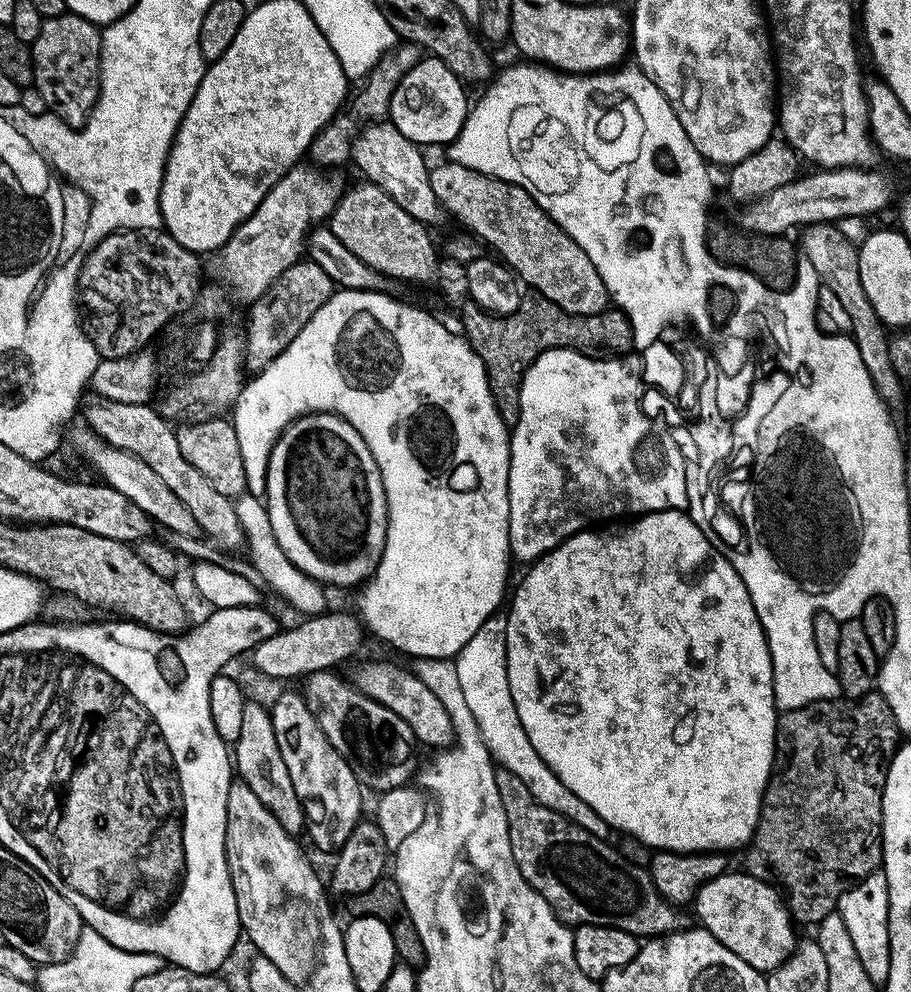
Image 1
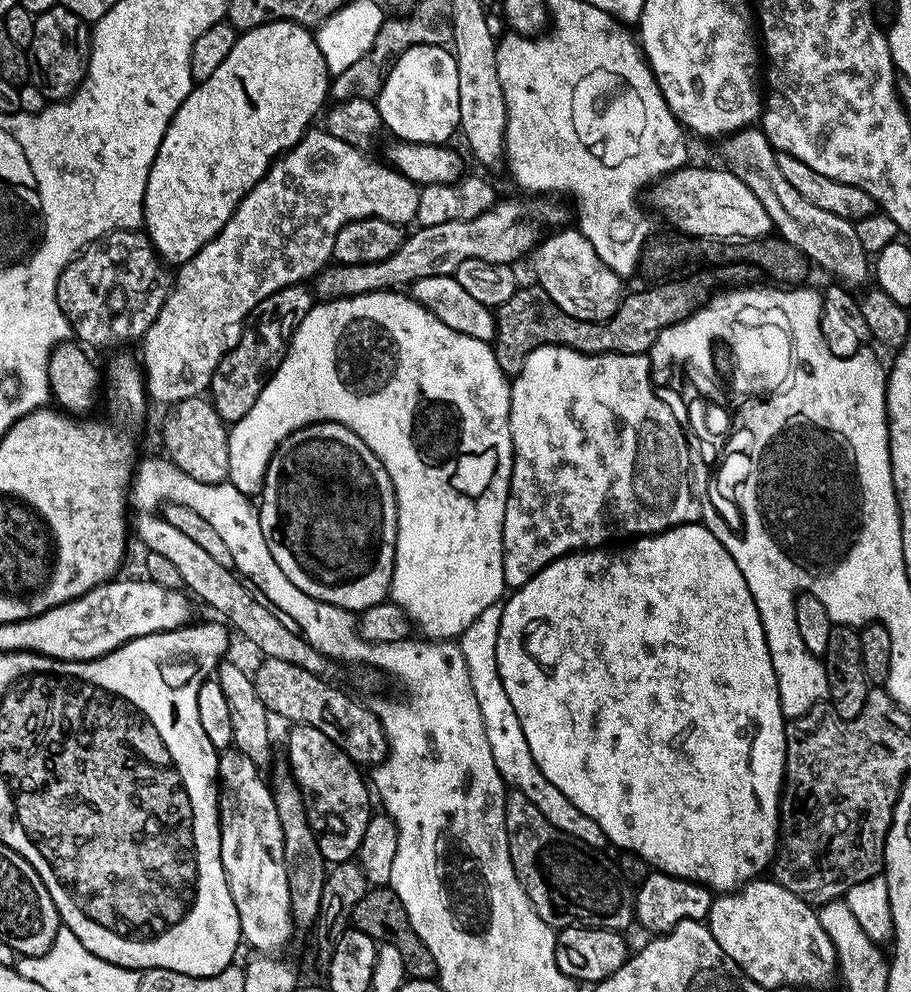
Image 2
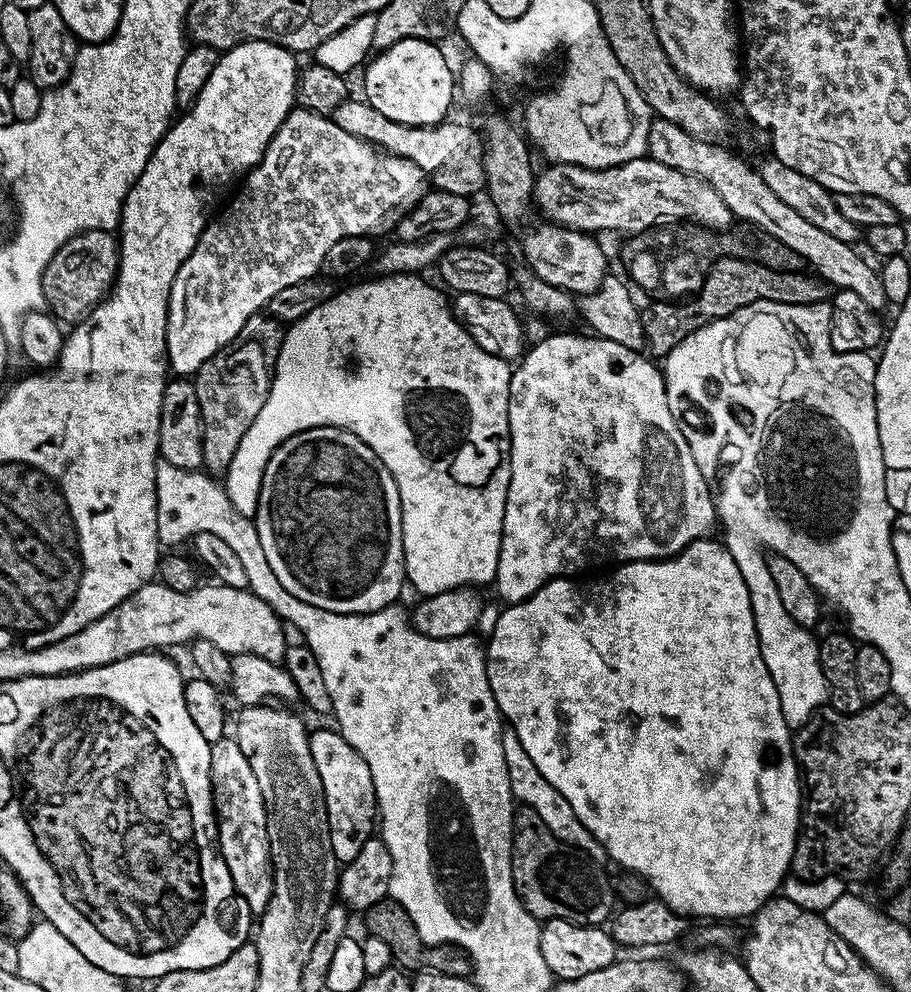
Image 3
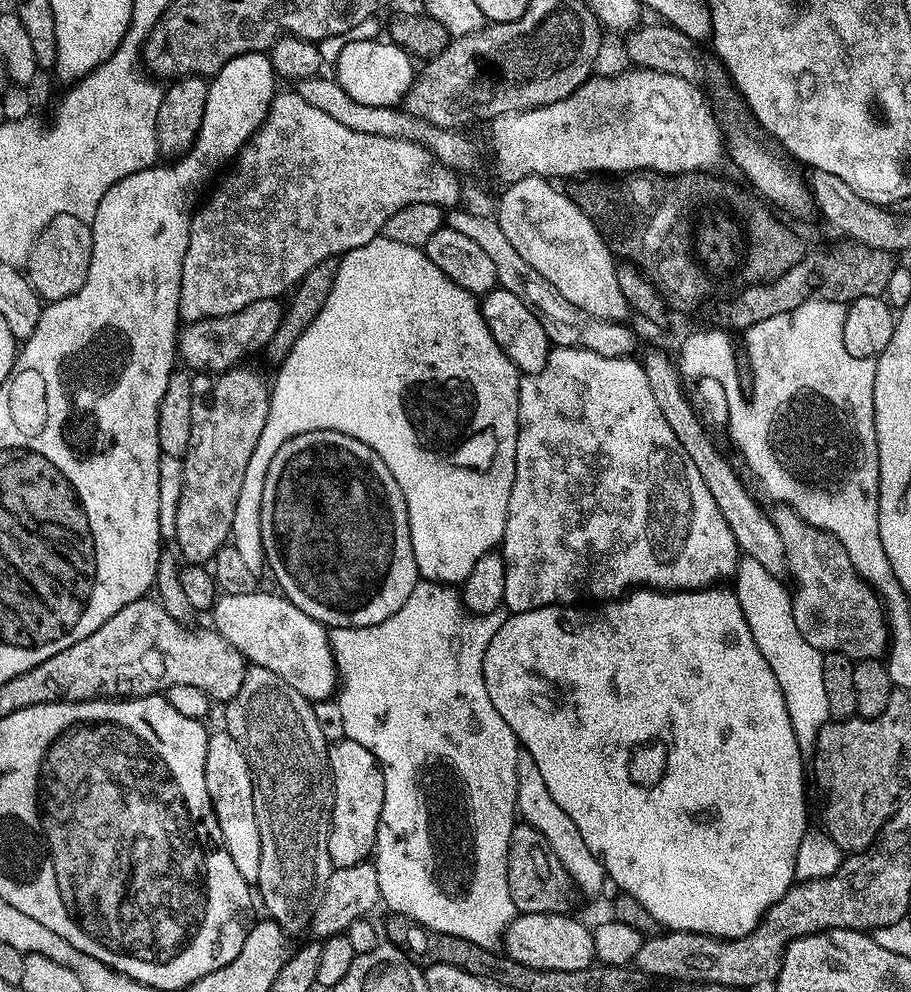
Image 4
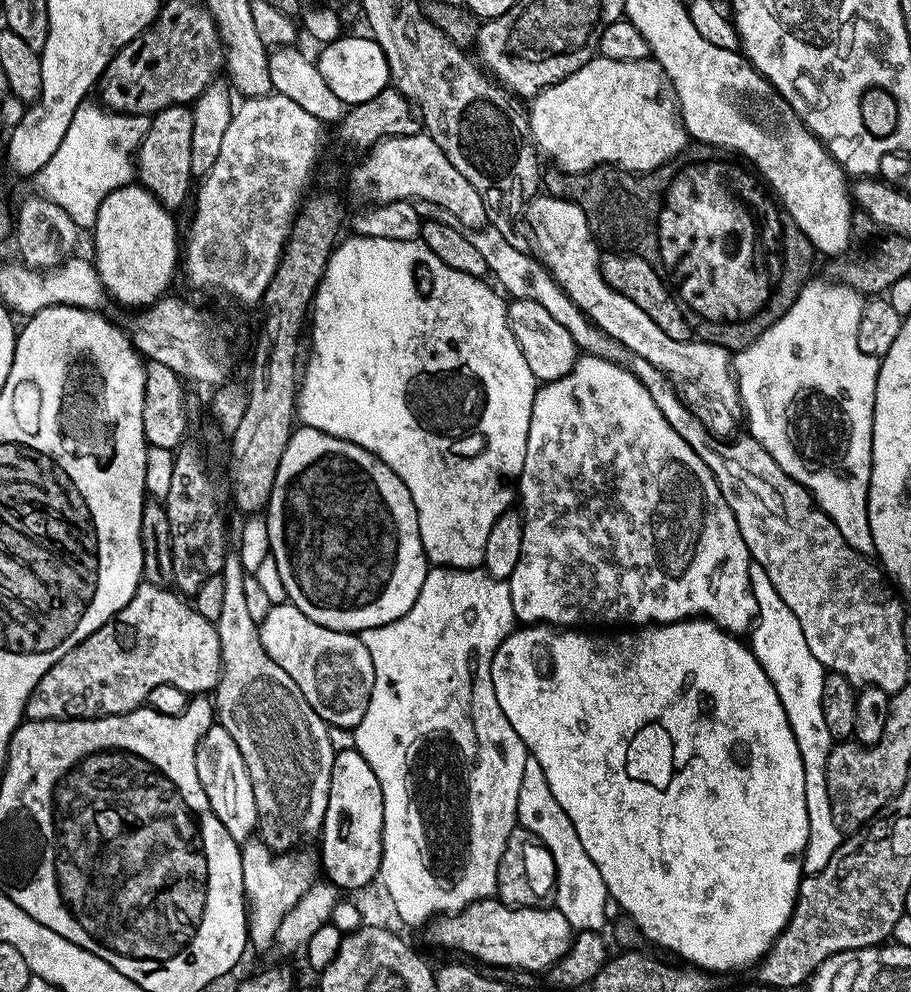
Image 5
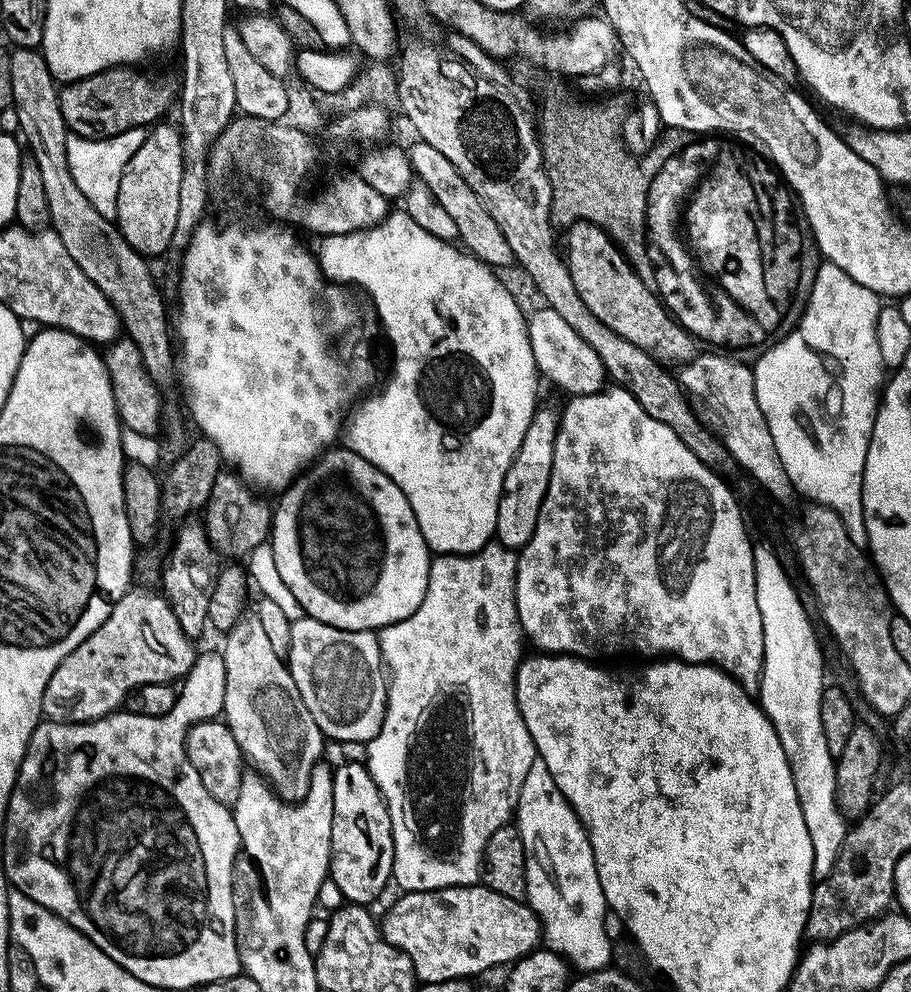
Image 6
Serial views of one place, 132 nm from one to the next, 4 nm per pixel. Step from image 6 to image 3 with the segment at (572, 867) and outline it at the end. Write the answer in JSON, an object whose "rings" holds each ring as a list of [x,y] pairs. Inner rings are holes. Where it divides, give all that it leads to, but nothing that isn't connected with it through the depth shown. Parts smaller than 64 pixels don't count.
{"rings":[[[511,730],[504,732],[502,750],[506,754],[506,770],[510,774],[513,797],[523,807],[536,811],[538,818],[542,818],[542,822],[546,822],[548,829],[560,840],[579,848],[581,852],[586,852],[593,858],[599,857],[602,849],[590,834],[590,830],[586,830],[586,826],[582,826],[582,822],[578,818],[578,814],[574,814],[570,802],[566,802],[566,798],[562,798],[562,794],[558,794],[558,790],[554,790],[554,786],[550,786],[550,782],[546,782],[546,778],[542,778],[542,770],[538,770],[538,766],[534,766],[534,758],[530,758],[530,754],[526,754],[526,749],[523,748],[522,742],[518,742],[515,732]]]}

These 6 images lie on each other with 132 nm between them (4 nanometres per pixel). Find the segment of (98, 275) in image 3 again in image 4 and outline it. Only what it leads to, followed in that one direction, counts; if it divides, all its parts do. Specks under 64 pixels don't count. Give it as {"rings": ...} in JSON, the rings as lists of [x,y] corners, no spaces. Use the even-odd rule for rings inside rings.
{"rings":[[[70,214],[54,217],[38,234],[34,246],[28,251],[26,275],[41,301],[51,302],[70,298],[82,290],[92,257],[92,229],[89,221],[79,220]]]}

